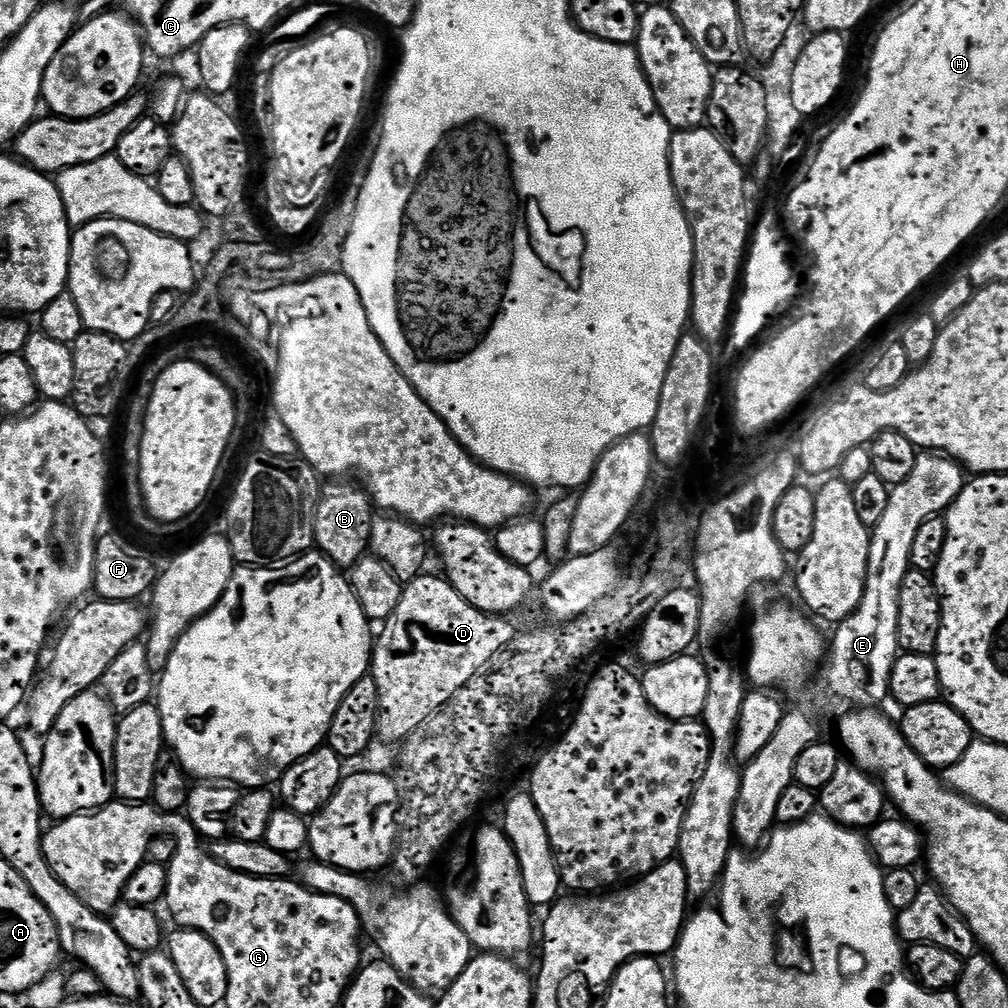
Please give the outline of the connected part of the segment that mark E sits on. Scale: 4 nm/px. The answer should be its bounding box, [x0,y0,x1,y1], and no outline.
[820,454,965,710]

